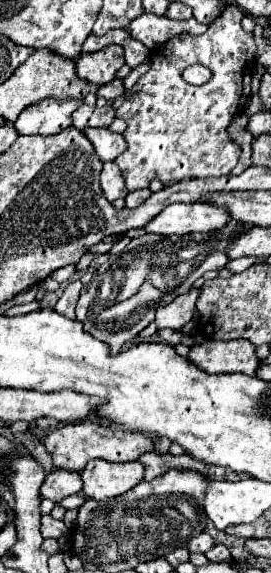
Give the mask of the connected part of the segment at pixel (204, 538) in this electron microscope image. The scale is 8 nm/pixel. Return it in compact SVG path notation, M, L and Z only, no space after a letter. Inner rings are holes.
M203 532L203 534L199 534L199 536L195 536L193 540L189 540L189 552L207 552L207 550L211 550L215 546L215 538L213 536L209 536L207 532Z

